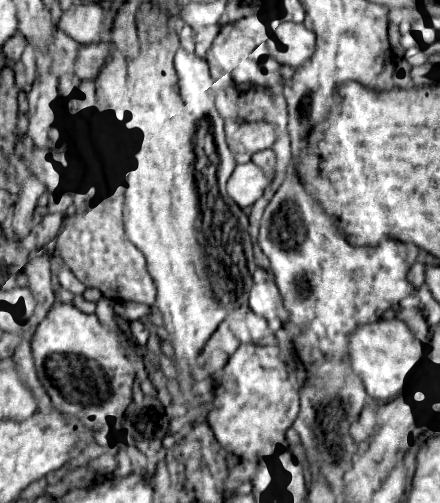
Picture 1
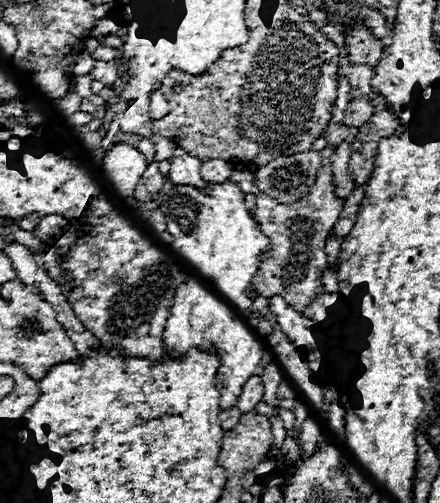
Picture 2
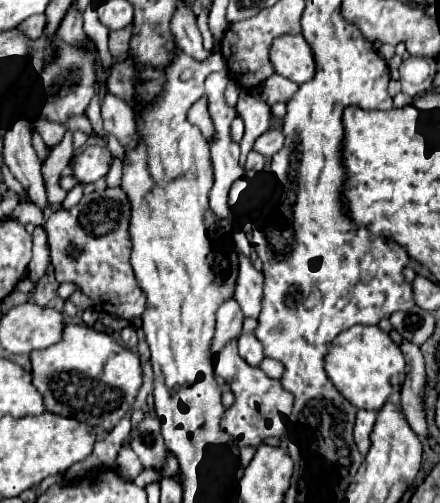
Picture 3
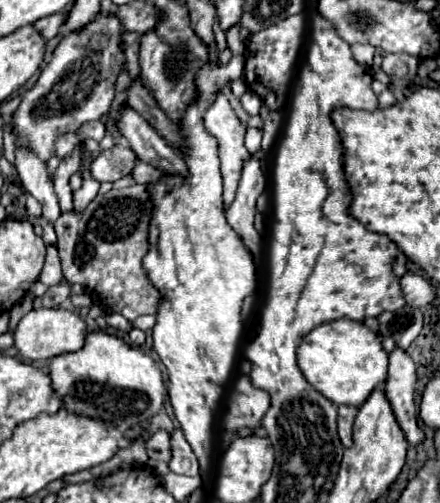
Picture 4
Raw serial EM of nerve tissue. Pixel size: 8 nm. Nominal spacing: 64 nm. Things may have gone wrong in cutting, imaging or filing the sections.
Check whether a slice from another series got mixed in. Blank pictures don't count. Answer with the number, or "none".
2

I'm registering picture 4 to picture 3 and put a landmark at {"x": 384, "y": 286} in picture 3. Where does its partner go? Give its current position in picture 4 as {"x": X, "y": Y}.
{"x": 373, "y": 284}

